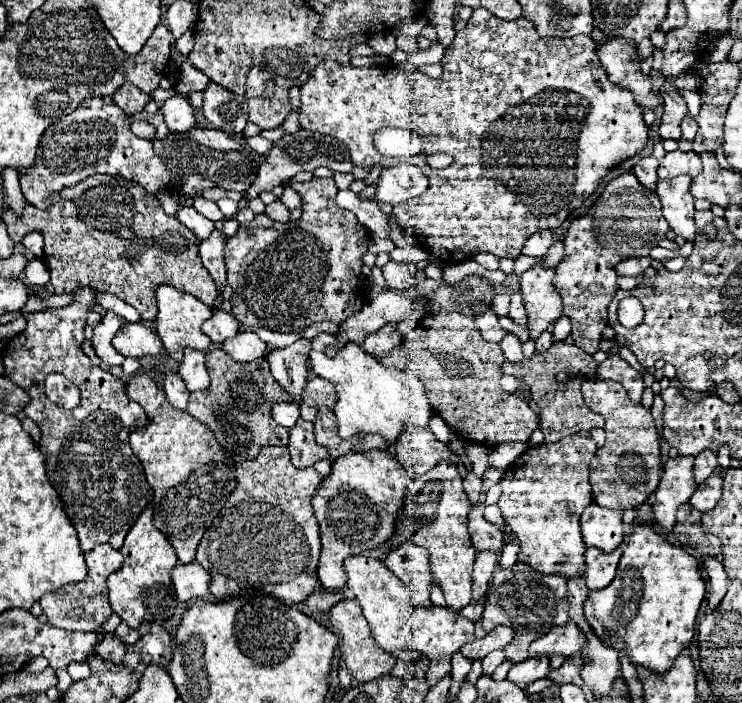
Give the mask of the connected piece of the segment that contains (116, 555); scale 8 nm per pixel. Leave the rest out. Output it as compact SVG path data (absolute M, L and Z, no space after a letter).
M102 543L94 547L92 551L86 553L86 565L88 565L88 575L80 583L72 583L62 587L56 593L46 593L40 599L40 605L44 609L44 615L48 621L60 629L70 629L70 631L100 631L102 623L112 615L112 607L108 603L108 587L106 579L110 573L118 571L124 565L122 553L116 551L112 545Z

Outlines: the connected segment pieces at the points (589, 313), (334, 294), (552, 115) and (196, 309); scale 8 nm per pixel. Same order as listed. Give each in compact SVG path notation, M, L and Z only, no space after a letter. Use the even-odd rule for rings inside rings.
M624 173L616 179L612 179L596 205L580 219L574 219L568 227L568 233L564 237L564 257L556 265L556 277L554 277L554 287L558 295L562 297L562 309L564 315L572 321L572 337L574 345L578 345L582 351L588 355L598 351L598 343L602 339L602 329L608 325L608 303L612 301L614 293L618 291L616 283L616 265L626 259L626 257L644 257L652 247L658 245L662 237L666 237L668 223L662 217L662 205L656 193L644 189L640 181L636 179L634 173Z
M314 177L308 183L286 179L282 185L292 187L302 197L302 217L292 223L274 223L266 215L258 215L252 223L240 225L236 235L226 241L228 285L232 287L232 315L238 323L258 325L280 333L302 333L318 321L342 323L368 301L366 279L362 279L362 255L368 251L368 233L358 225L352 211L336 205L338 187L332 177Z
M476 9L472 13L472 17L468 19L468 25L456 33L452 45L446 49L442 61L442 75L438 79L430 79L426 75L420 75L420 71L404 71L400 67L342 67L340 63L332 61L332 59L324 59L316 65L316 71L312 73L312 77L302 85L302 105L300 105L300 123L304 129L316 131L316 133L324 133L330 137L336 137L338 141L346 143L352 155L352 163L360 165L364 169L372 169L376 165L386 167L386 159L382 157L374 145L372 145L372 137L378 129L382 127L398 127L398 129L406 129L416 133L422 143L424 143L424 153L436 153L436 151L444 151L450 153L454 157L454 163L446 169L432 169L426 165L426 157L418 155L414 157L414 163L422 167L424 175L430 177L430 187L416 199L402 203L398 207L394 207L394 219L400 223L400 227L404 229L404 233L408 233L426 253L436 255L444 265L448 263L456 263L462 259L472 257L474 253L486 251L492 253L494 257L512 257L516 259L520 255L520 249L524 247L526 239L536 231L536 229L556 229L560 227L568 215L576 209L580 209L586 199L598 189L598 185L602 183L602 179L606 177L606 173L610 169L616 169L622 161L638 155L644 151L646 143L648 143L648 127L644 125L642 119L642 109L634 103L634 97L630 91L620 89L618 85L614 85L598 55L596 55L596 44L589 35L577 35L574 39L552 39L552 37L540 37L536 33L536 27L532 27L530 19L518 17L516 21L504 21L498 19L494 15L490 15L486 9Z
M160 285L156 289L156 303L158 303L158 315L156 315L156 335L160 337L164 349L168 351L168 355L180 363L180 359L184 357L184 349L192 347L198 351L206 351L210 347L210 339L206 335L202 335L200 327L202 323L212 315L212 309L208 305L204 305L202 301L198 301L194 295L190 293L180 293L170 285Z

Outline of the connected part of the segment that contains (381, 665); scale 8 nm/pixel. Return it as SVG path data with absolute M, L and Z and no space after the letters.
M344 599L340 601L338 605L334 605L330 609L330 623L334 627L334 631L340 635L340 659L342 659L342 665L352 673L352 677L358 681L358 683L368 683L368 681L374 681L378 677L384 677L392 671L392 667L396 665L396 659L392 655L388 655L386 651L382 651L376 641L372 639L370 635L370 629L368 629L368 623L362 615L362 609L360 609L360 603L356 603L356 599Z

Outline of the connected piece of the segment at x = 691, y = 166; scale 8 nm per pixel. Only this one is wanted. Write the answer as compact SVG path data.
M672 151L666 153L666 157L660 161L658 167L658 177L660 179L672 179L676 175L690 175L696 177L702 171L702 161L700 155L694 151Z

